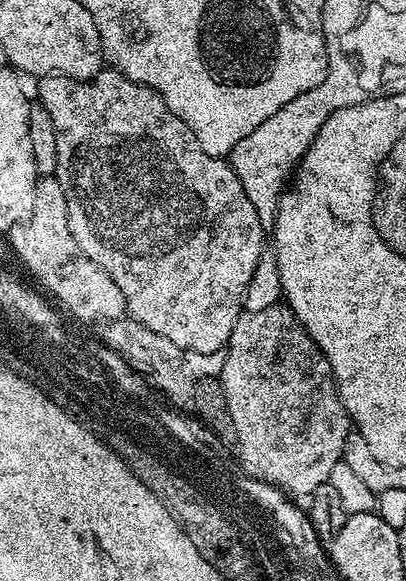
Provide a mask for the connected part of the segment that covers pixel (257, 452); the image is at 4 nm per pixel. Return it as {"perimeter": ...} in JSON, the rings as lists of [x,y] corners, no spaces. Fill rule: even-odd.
{"perimeter":[[[281,302],[256,313],[243,311],[224,352],[220,382],[224,395],[230,398],[231,421],[238,423],[240,454],[246,455],[247,469],[257,479],[270,483],[287,496],[309,497],[316,485],[330,481],[332,469],[342,462],[344,445],[352,430],[350,414],[338,396],[330,362],[302,328],[292,309]]]}

